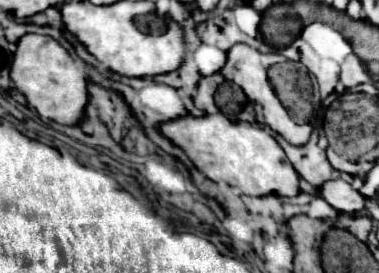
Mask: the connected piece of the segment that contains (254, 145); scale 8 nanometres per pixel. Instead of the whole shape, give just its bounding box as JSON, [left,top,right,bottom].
[159,111,299,197]

